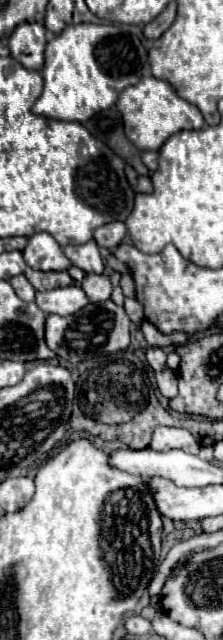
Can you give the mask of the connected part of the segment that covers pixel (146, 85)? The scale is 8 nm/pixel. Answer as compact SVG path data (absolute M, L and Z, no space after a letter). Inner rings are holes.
M143 77L137 85L123 89L121 97L117 99L117 109L123 117L125 135L139 151L159 151L173 133L203 127L201 111L193 103L181 99L167 81L157 77Z

